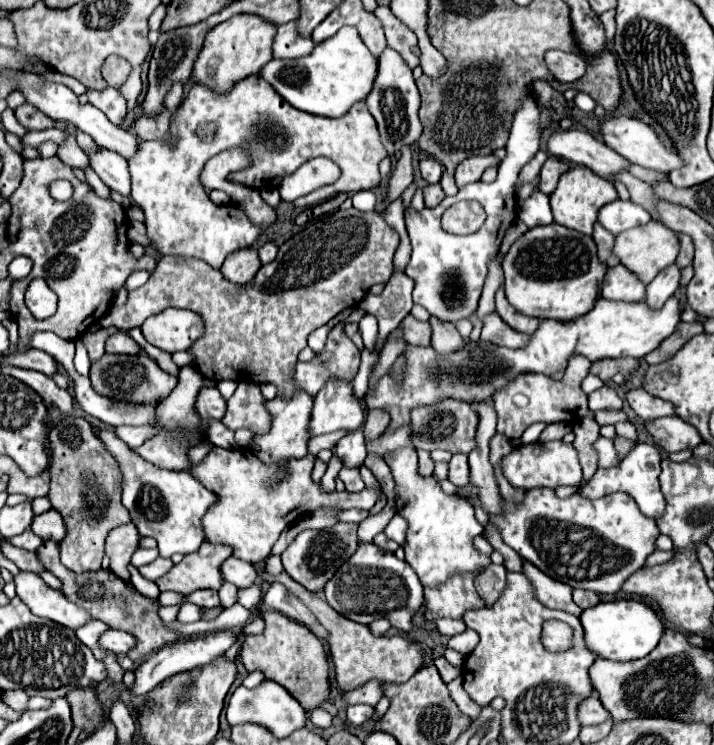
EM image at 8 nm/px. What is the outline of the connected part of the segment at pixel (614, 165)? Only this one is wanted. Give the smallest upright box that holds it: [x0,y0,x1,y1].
[548,128,628,178]

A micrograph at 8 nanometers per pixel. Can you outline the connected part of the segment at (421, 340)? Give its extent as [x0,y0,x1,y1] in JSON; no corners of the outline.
[402,314,432,346]

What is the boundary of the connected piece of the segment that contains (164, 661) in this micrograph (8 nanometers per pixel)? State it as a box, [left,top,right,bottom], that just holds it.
[132,632,236,694]

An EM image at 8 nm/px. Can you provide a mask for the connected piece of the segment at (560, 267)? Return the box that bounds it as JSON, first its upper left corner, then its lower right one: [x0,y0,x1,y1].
[504,222,608,320]

